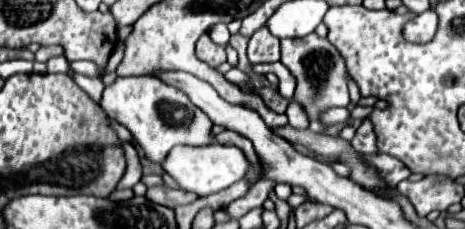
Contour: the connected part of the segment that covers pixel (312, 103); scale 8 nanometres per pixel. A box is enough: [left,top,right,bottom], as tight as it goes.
[280,34,350,132]

